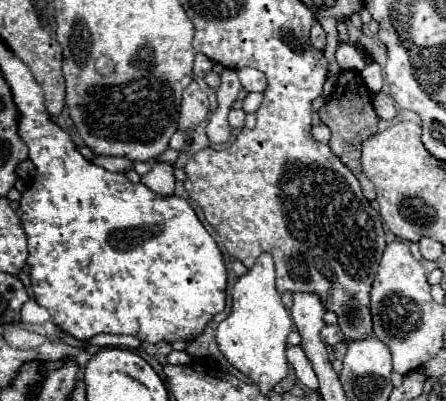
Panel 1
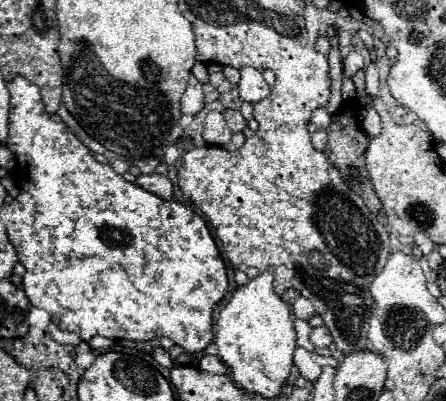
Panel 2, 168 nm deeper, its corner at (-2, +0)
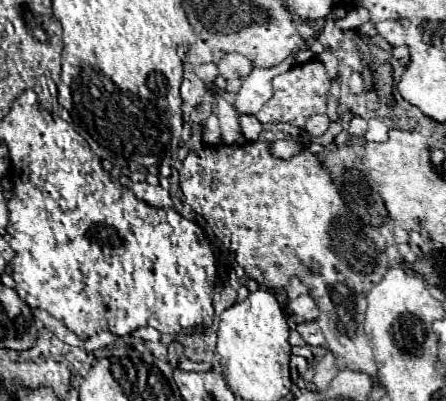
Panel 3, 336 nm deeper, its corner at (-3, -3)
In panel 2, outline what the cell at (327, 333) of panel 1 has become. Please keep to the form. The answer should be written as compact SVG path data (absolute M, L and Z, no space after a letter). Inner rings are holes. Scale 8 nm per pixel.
M324 326L314 328L312 330L312 342L314 342L316 348L328 348L328 346L332 346L332 336L330 336L328 328L324 328Z

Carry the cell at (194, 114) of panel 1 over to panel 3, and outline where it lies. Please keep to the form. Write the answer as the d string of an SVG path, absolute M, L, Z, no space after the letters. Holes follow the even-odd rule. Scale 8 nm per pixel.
M185 71L183 83L181 83L181 97L183 97L183 101L189 103L189 105L199 105L205 93L207 93L207 89L205 89L203 81L193 71Z

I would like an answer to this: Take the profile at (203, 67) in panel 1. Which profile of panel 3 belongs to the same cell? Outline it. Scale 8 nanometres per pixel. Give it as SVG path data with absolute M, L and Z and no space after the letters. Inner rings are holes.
M219 95L217 99L217 117L219 117L219 125L221 125L221 141L225 145L233 145L239 141L241 137L241 127L239 127L239 115L233 107L229 107L225 103L225 99L221 99Z

